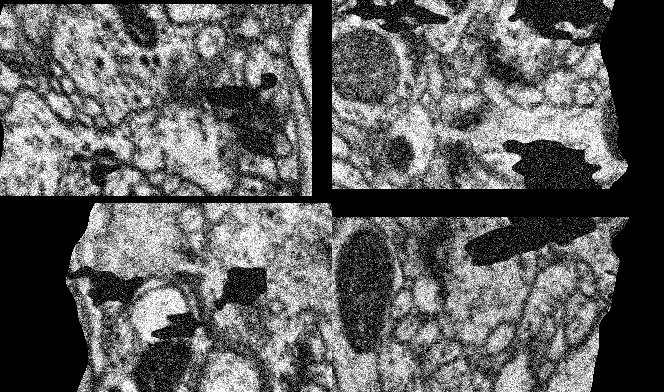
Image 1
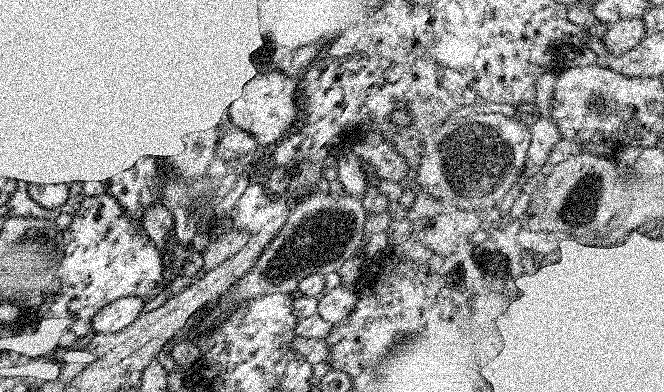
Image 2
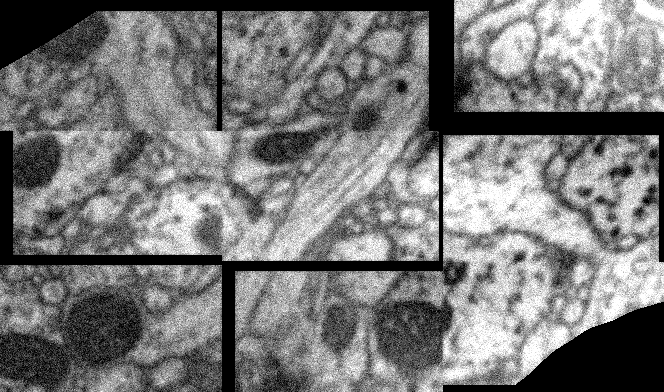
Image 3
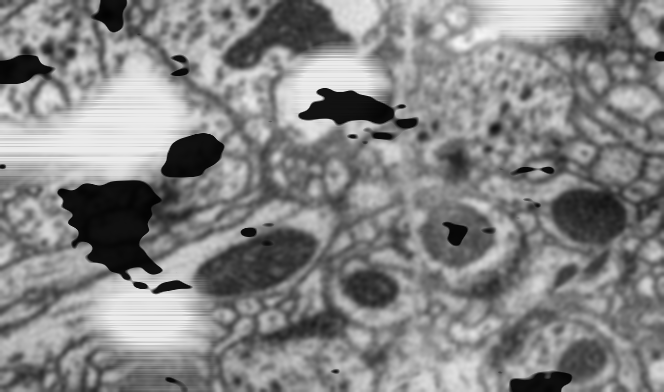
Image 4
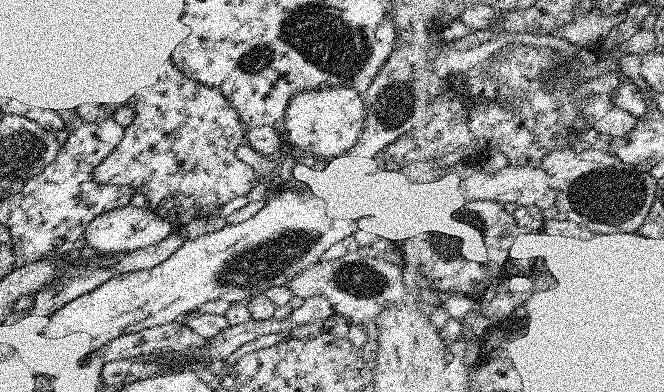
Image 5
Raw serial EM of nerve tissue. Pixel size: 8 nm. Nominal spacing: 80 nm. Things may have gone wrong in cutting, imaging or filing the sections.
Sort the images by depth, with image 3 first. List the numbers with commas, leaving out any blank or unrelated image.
3, 5, 4, 1, 2

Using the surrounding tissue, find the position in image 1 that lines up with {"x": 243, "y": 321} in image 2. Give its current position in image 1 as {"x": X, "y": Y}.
{"x": 382, "y": 380}

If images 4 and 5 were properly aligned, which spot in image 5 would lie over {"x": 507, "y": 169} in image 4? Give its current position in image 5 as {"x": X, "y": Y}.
{"x": 525, "y": 168}

